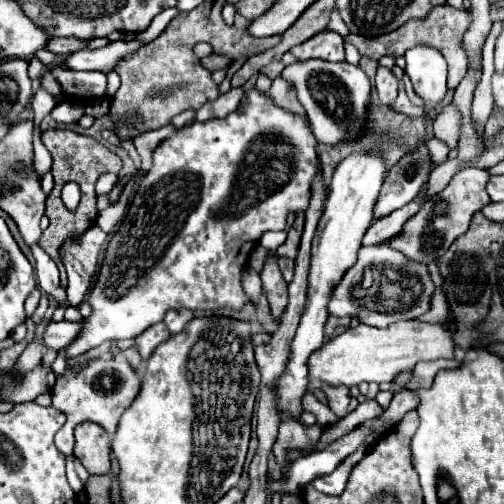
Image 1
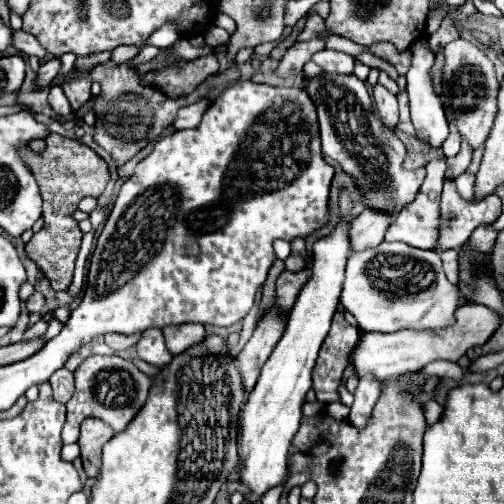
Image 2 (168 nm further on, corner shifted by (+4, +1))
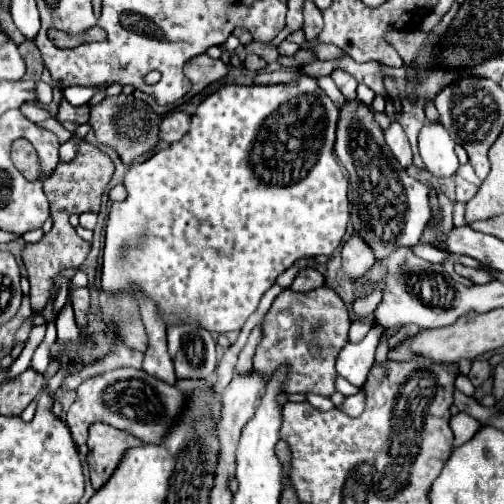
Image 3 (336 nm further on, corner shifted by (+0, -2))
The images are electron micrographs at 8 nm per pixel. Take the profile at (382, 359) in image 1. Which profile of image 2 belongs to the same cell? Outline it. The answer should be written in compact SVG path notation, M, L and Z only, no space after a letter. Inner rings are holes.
M468 302L456 312L456 324L452 328L442 328L440 332L432 330L398 330L392 334L376 334L376 332L364 332L362 334L362 344L352 352L352 360L356 366L356 374L362 376L366 372L372 372L376 378L386 380L388 376L394 374L408 374L408 372L418 372L422 366L434 362L434 360L460 360L468 348L482 346L488 342L488 338L498 330L502 322L502 316L494 312L488 306Z

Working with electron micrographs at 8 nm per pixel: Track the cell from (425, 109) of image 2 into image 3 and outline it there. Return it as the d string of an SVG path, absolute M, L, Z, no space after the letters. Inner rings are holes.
M440 121L424 123L418 135L420 157L428 171L440 177L454 175L458 169L458 157L454 153L454 141Z

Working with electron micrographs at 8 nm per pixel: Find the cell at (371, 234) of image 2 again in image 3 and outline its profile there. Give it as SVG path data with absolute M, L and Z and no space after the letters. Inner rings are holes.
M352 235L344 247L342 247L342 269L348 277L358 279L362 277L372 265L374 265L376 257L372 255L372 249L368 249L368 245L364 245L364 241L360 239L360 235Z

